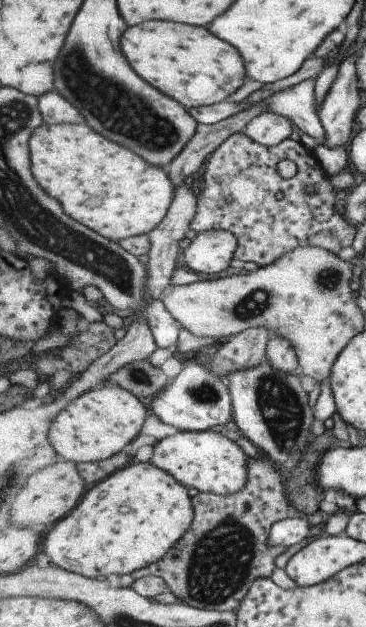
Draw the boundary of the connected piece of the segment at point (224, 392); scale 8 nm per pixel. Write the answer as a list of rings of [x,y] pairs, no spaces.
[[[194,359],[187,361],[184,368],[165,387],[161,393],[147,402],[149,409],[157,413],[163,423],[173,425],[183,432],[202,432],[213,429],[217,425],[225,425],[234,419],[234,402],[228,388],[227,380],[221,379],[219,375],[211,373],[211,370]]]

